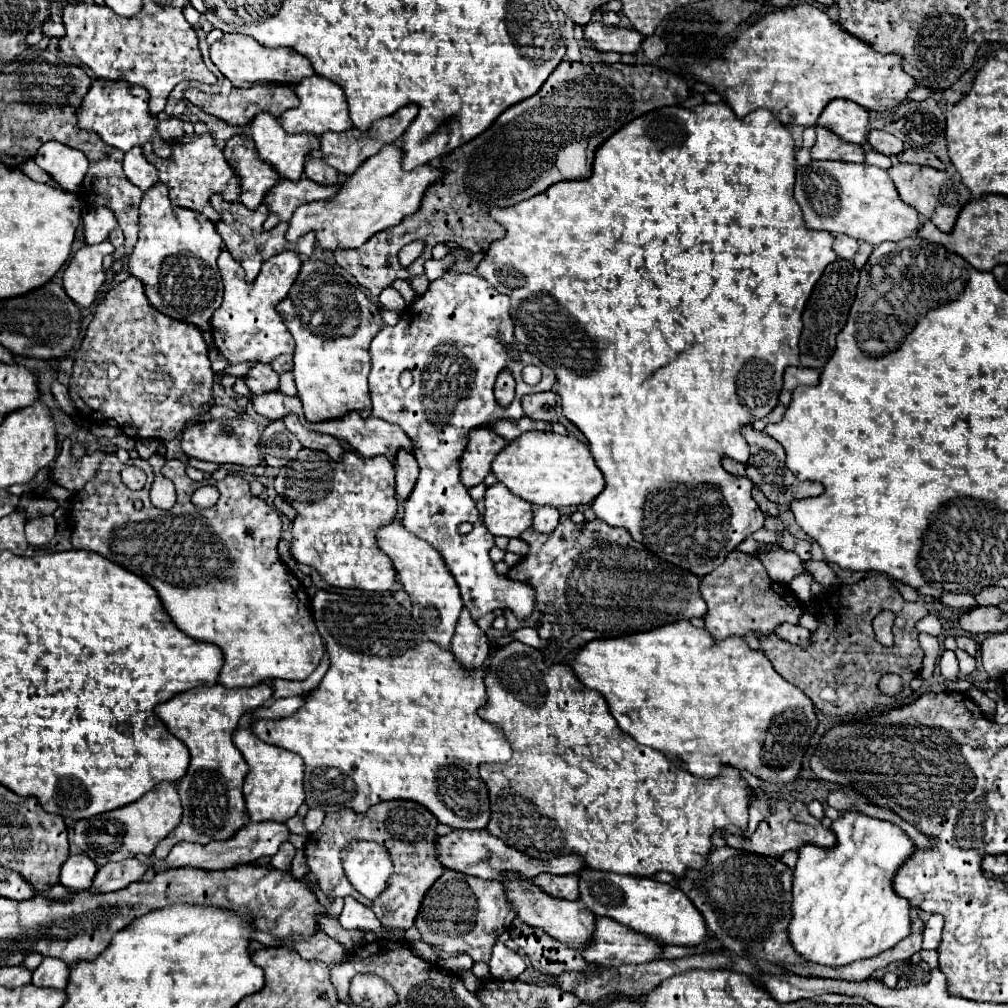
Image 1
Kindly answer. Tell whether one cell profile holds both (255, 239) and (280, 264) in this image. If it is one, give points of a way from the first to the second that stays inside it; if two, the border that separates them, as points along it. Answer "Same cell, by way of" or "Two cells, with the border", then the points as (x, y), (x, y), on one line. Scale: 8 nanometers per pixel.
Two cells, with the border (256, 279), (263, 263), (276, 254), (283, 251), (292, 251), (303, 256)

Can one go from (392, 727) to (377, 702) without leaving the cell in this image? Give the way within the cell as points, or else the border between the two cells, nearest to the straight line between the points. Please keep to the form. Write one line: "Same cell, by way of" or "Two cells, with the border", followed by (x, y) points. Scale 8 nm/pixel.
Same cell, by way of (391, 728), (380, 730)

